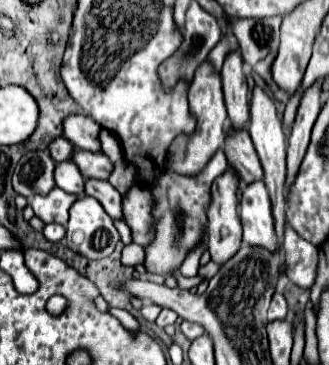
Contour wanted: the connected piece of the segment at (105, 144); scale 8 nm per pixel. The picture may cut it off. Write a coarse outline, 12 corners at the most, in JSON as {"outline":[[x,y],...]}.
{"outline":[[100,129],[98,141],[112,163],[124,161],[120,143],[112,131]]}

